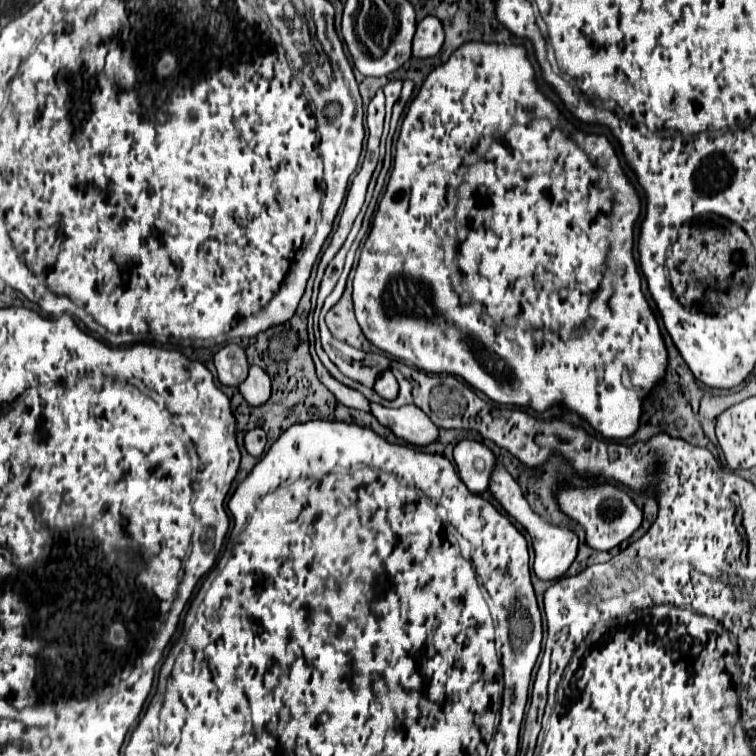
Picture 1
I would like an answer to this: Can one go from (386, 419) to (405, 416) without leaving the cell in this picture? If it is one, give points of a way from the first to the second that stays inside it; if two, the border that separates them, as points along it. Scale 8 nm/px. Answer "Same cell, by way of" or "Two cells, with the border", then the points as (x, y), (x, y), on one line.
Same cell, by way of (395, 414)

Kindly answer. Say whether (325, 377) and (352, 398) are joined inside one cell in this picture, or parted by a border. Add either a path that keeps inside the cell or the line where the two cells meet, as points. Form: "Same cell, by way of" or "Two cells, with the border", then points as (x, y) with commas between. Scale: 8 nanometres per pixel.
Same cell, by way of (338, 390)

